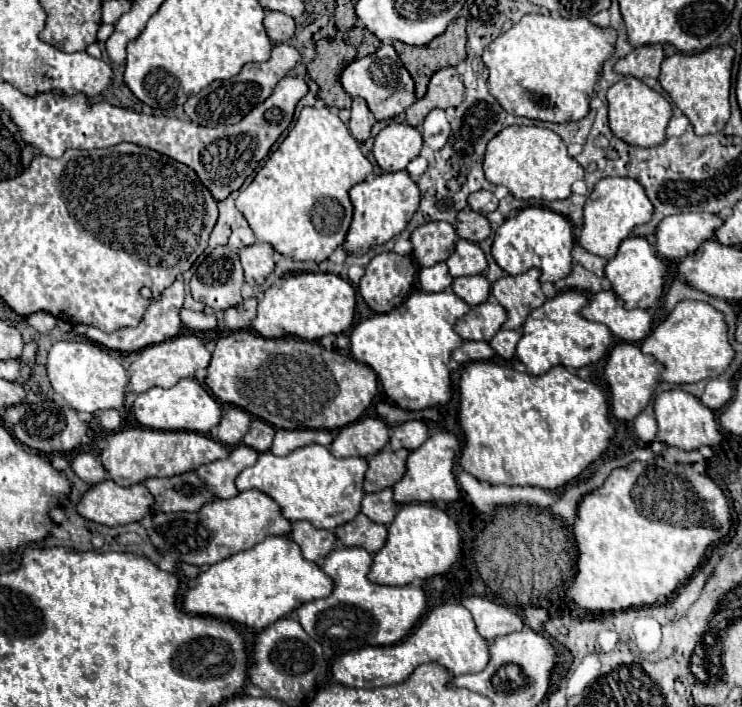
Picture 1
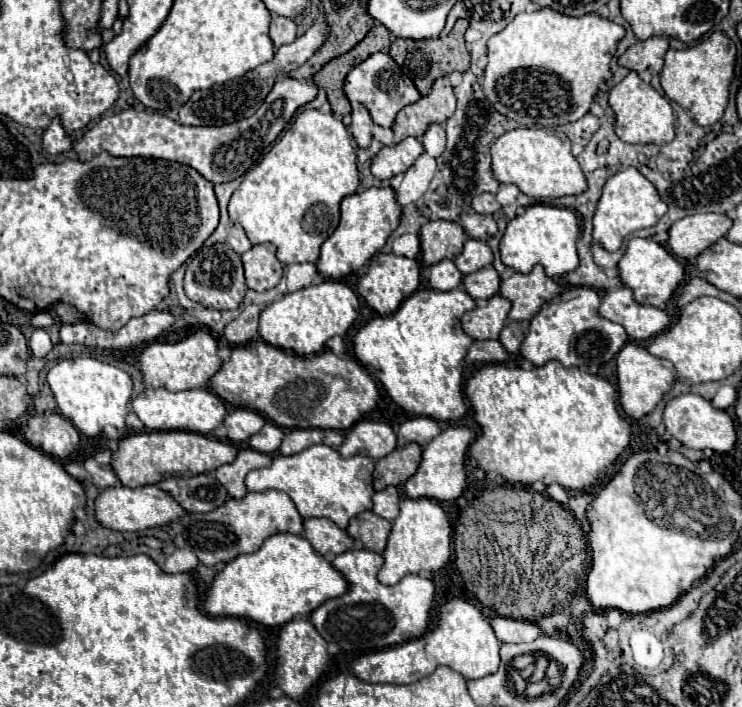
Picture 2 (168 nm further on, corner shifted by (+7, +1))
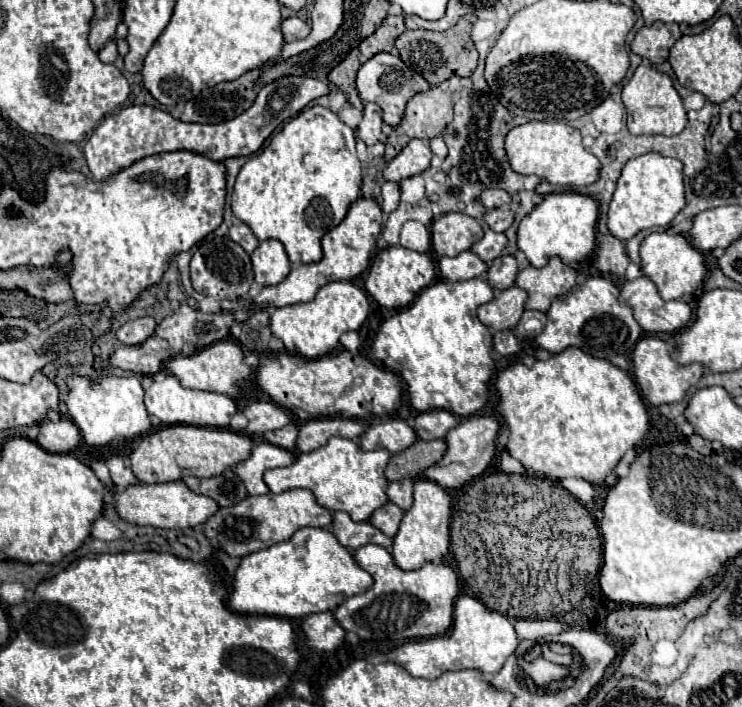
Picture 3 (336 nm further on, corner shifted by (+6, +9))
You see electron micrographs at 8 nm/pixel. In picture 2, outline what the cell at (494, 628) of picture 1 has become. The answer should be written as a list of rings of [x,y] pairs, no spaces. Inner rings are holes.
[[[488,617],[496,637],[504,643],[524,643],[534,641],[540,635],[540,627],[522,621],[522,619],[508,619],[508,617]]]

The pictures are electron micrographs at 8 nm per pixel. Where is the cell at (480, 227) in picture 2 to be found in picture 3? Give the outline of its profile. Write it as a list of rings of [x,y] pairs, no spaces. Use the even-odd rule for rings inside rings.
[[[499,207],[499,209],[491,209],[485,213],[485,225],[499,233],[507,231],[511,227],[513,219],[515,219],[515,213],[509,207]]]

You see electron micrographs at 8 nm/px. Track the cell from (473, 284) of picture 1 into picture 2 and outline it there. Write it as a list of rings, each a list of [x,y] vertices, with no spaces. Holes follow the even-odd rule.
[[[484,267],[476,273],[462,277],[462,289],[476,301],[486,301],[498,293],[500,277],[492,267]]]

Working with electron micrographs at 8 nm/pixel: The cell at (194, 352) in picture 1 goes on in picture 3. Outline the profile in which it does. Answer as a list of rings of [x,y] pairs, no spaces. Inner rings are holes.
[[[219,341],[195,355],[179,355],[169,359],[167,369],[181,381],[183,387],[189,389],[203,389],[203,391],[215,391],[229,397],[235,397],[241,383],[249,381],[253,377],[253,369],[243,363],[243,349],[233,341]]]

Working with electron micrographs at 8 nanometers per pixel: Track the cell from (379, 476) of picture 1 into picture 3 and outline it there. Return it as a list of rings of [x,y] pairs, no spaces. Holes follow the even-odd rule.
[[[417,441],[415,445],[407,447],[405,451],[391,455],[385,475],[389,481],[417,477],[427,467],[435,465],[435,461],[441,461],[445,451],[447,451],[445,441]]]

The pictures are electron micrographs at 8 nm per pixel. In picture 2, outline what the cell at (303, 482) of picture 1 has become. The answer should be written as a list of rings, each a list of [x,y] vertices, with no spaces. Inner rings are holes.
[[[312,445],[296,455],[284,457],[276,455],[272,457],[272,463],[262,469],[254,469],[246,475],[246,489],[248,491],[266,491],[276,489],[286,493],[298,513],[304,519],[310,517],[326,517],[334,521],[340,529],[348,527],[348,521],[372,507],[372,471],[374,461],[364,455],[354,455],[348,459],[342,459],[336,449],[328,445]]]

